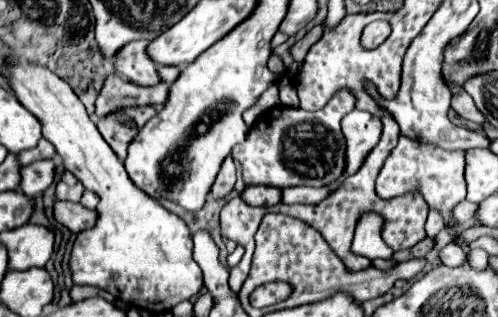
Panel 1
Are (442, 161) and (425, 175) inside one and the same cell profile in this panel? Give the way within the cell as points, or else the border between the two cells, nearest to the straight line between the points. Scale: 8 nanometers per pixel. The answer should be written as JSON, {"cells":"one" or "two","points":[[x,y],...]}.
{"cells":"one","points":[[433,168]]}

